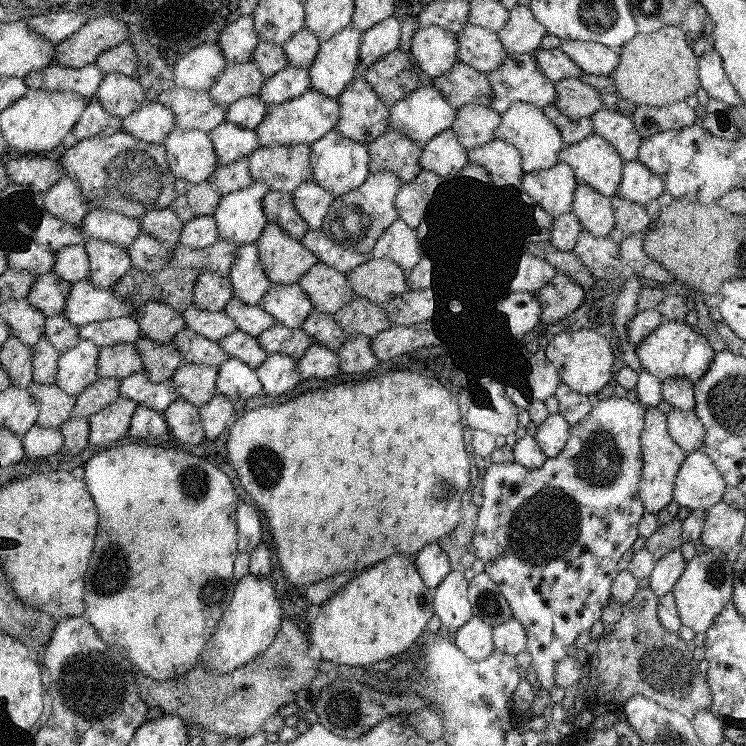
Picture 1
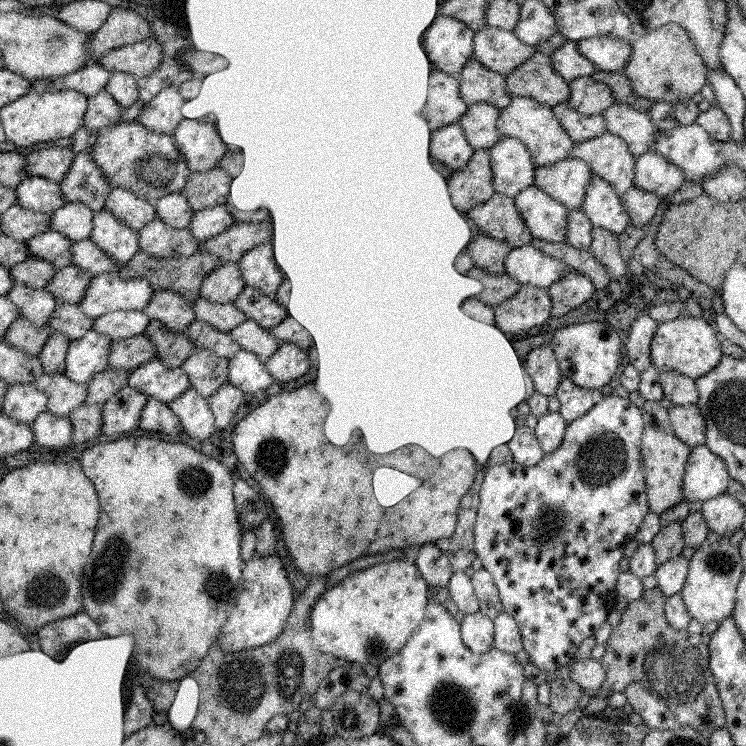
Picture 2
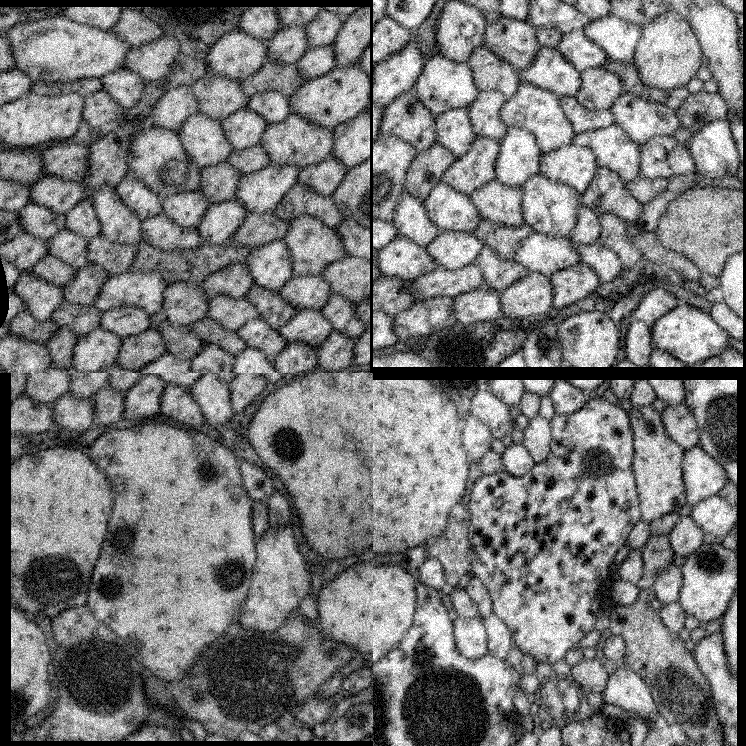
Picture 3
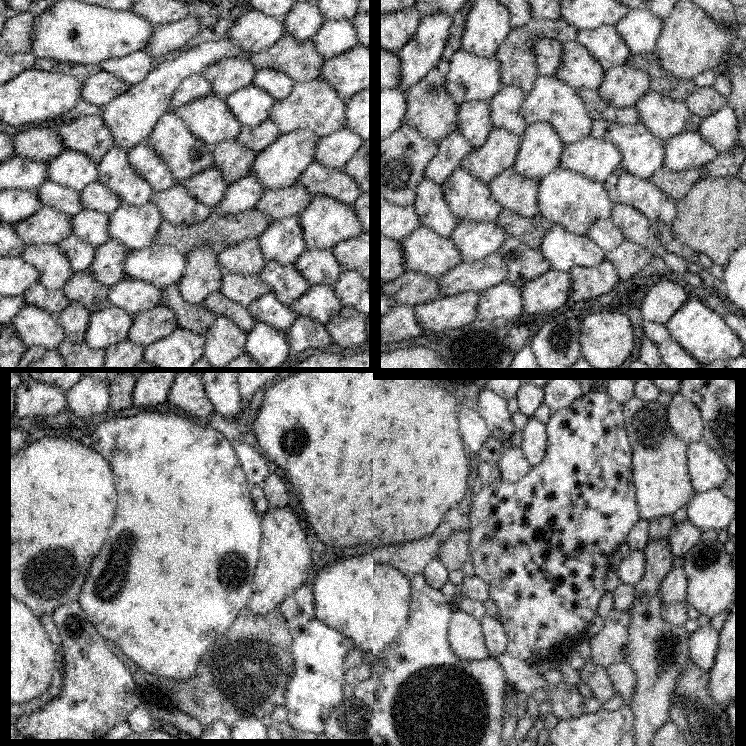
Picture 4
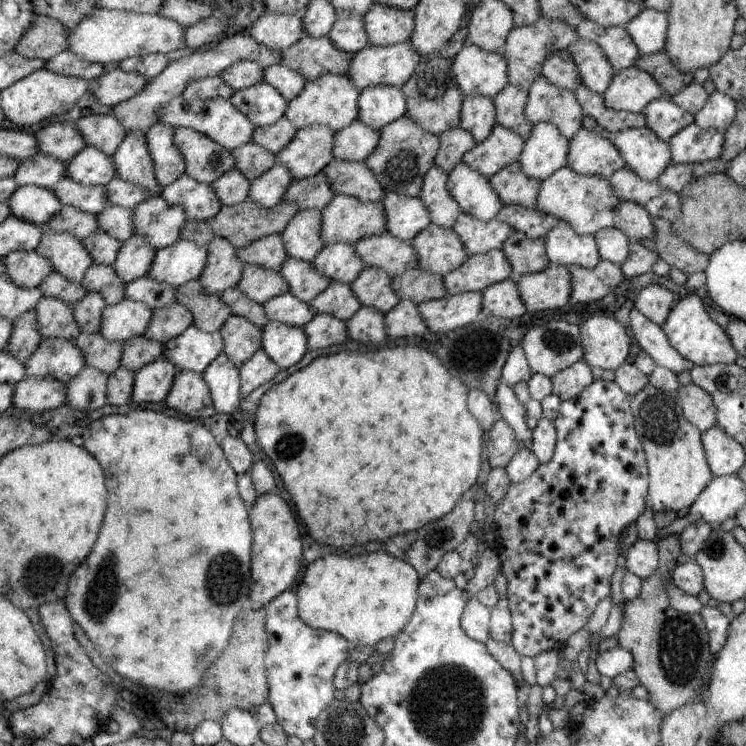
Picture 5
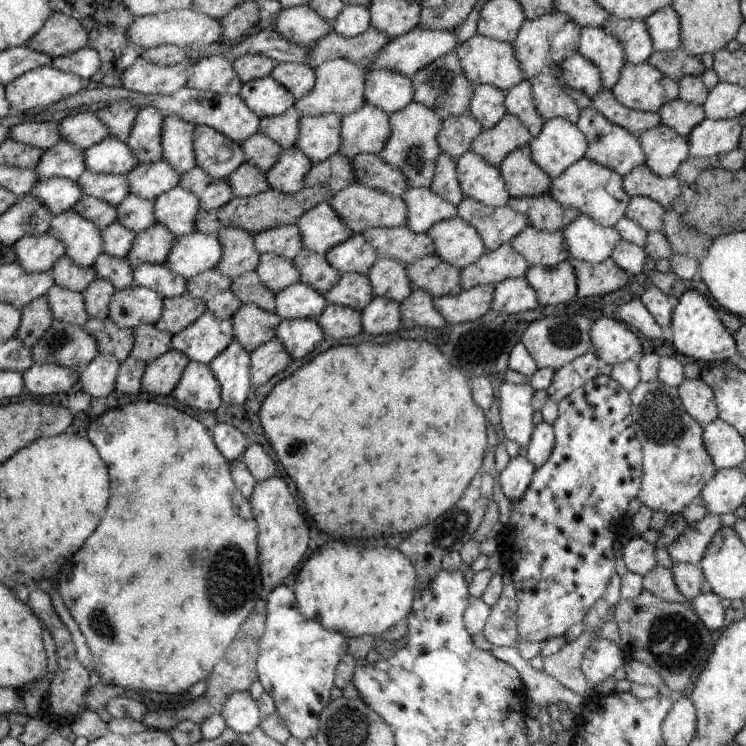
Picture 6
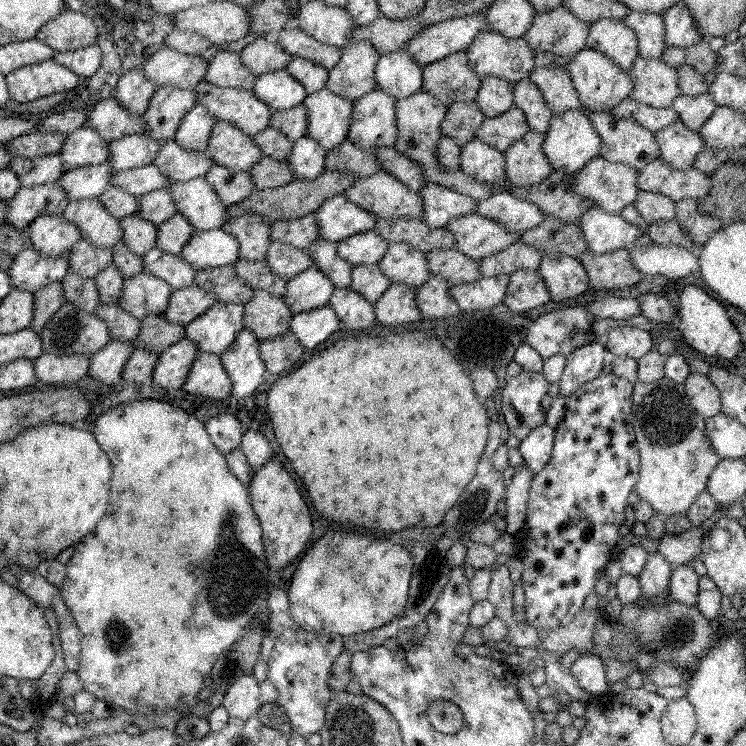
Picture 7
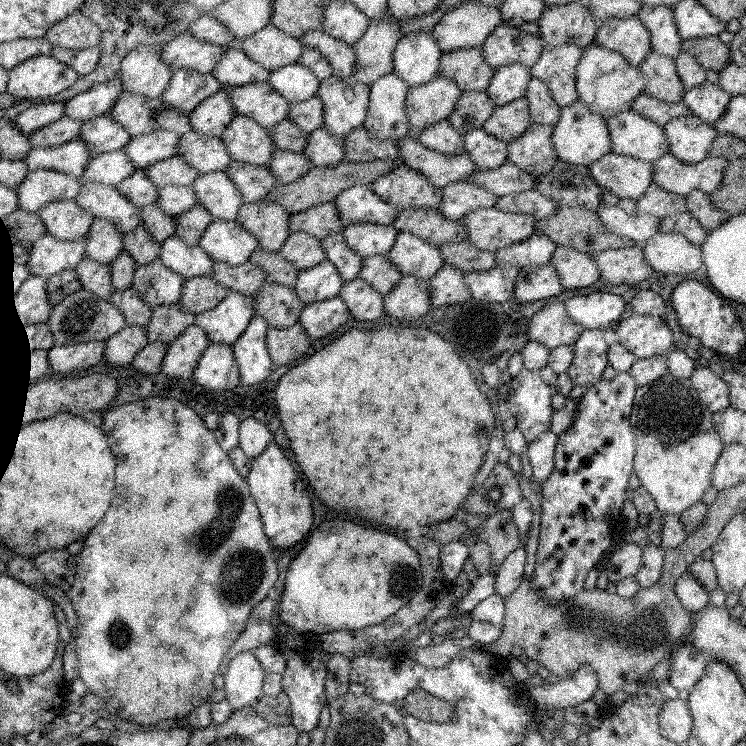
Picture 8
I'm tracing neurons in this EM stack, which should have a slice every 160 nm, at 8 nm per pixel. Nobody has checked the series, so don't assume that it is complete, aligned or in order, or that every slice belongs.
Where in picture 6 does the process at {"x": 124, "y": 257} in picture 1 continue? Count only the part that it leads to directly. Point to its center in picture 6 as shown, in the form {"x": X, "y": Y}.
{"x": 146, "y": 142}

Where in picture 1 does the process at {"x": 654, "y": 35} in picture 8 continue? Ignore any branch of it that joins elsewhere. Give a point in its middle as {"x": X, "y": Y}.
{"x": 554, "y": 63}

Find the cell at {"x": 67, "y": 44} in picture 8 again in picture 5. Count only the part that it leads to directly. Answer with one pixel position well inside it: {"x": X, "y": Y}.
{"x": 48, "y": 37}

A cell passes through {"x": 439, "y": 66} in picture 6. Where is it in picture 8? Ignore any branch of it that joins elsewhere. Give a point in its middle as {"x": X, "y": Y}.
{"x": 466, "y": 66}

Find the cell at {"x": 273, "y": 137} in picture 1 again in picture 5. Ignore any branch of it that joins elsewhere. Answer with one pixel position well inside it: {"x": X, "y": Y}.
{"x": 375, "y": 66}

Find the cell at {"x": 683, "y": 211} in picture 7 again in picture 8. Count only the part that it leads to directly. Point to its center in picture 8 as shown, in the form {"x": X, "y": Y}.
{"x": 698, "y": 204}

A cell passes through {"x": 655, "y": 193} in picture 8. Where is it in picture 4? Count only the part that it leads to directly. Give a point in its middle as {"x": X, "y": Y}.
{"x": 637, "y": 226}

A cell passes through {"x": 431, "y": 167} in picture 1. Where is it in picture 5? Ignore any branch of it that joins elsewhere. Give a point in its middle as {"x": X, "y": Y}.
{"x": 478, "y": 114}

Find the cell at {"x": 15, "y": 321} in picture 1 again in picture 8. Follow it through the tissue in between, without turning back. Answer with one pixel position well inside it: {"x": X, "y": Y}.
{"x": 104, "y": 202}

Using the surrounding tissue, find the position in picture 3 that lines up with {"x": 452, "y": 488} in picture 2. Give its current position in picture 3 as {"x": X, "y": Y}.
{"x": 443, "y": 495}

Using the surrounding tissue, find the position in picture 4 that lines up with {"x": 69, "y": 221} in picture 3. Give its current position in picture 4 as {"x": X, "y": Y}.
{"x": 68, "y": 207}

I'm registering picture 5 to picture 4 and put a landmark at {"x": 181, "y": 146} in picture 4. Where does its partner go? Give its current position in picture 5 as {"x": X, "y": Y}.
{"x": 186, "y": 153}

